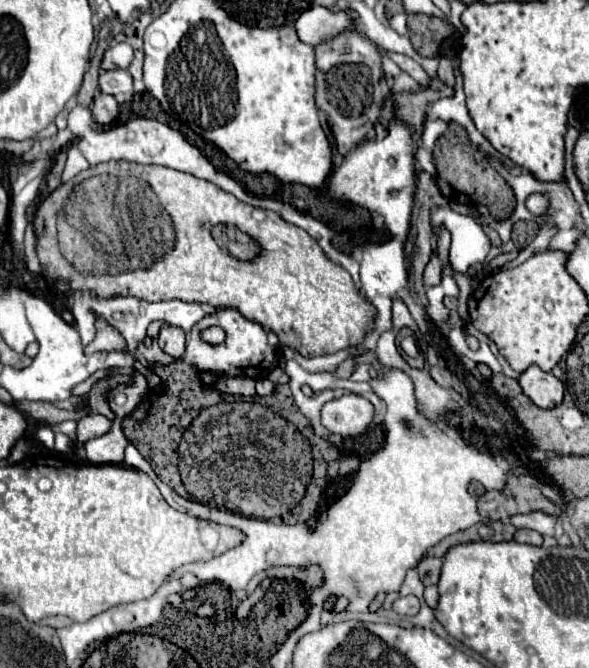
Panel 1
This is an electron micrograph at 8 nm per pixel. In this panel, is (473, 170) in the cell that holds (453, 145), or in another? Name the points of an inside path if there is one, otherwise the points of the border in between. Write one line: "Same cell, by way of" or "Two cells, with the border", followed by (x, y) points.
Same cell, by way of (458, 161)

